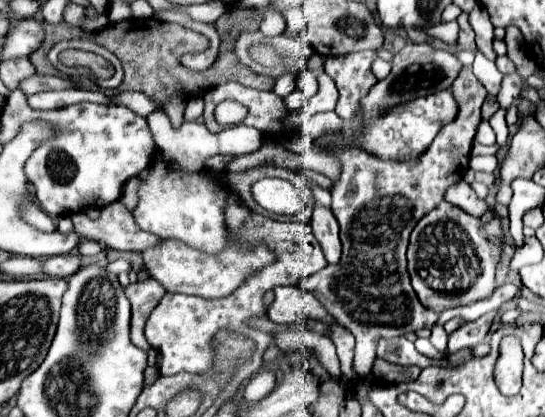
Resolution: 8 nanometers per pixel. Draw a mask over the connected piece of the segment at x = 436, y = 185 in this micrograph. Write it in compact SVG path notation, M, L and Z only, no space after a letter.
M470 67L460 71L451 89L458 103L458 115L440 129L424 155L408 163L382 161L354 149L352 141L354 135L358 135L356 123L342 123L336 113L316 113L302 127L308 141L328 143L330 129L336 129L338 135L342 175L332 189L332 211L340 221L342 259L338 267L328 265L310 279L304 279L297 287L314 295L336 321L356 333L358 347L354 371L360 377L370 373L378 337L400 337L408 331L430 329L438 321L438 313L422 307L410 285L406 271L406 247L418 219L430 213L442 201L444 191L458 183L468 169L470 149L482 119L481 108L486 99L486 89L478 83Z

